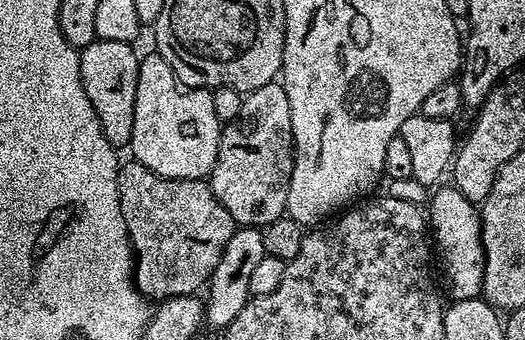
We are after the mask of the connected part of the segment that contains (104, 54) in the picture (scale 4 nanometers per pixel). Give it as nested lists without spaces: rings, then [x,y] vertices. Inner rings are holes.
[[[96,40],[79,50],[81,64],[81,84],[85,88],[85,96],[89,96],[89,104],[93,104],[93,112],[97,112],[97,120],[101,120],[101,132],[105,132],[105,140],[116,148],[127,148],[133,136],[133,112],[137,104],[137,72],[140,55],[135,54],[136,47],[129,42],[117,40]]]

